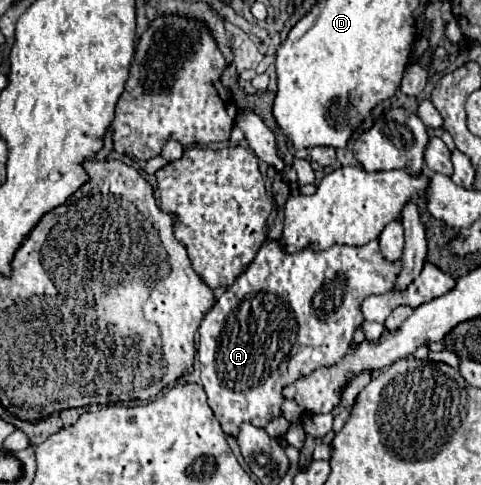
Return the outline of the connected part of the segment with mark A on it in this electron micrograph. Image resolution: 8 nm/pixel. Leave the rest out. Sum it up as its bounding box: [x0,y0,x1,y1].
[199,240,401,436]

